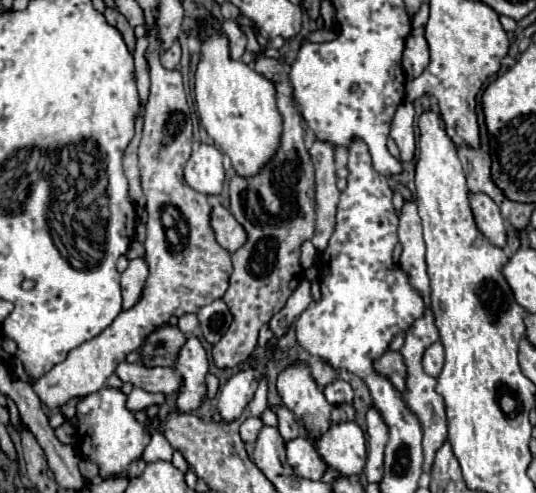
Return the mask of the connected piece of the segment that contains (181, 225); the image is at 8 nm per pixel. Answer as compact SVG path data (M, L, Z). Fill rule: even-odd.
M152 30L150 48L146 52L152 84L144 112L144 132L138 148L142 190L148 210L144 248L150 276L144 294L134 308L120 312L102 334L74 348L64 362L56 364L48 374L36 380L34 392L48 408L62 406L76 396L98 392L112 376L114 366L118 366L118 362L122 362L128 352L134 352L138 346L142 346L150 330L154 330L158 324L166 324L170 316L198 312L212 300L222 298L228 288L228 278L232 272L230 252L226 252L214 238L210 228L208 198L194 192L182 176L184 164L192 152L192 118L182 86L182 76L178 70L166 70L160 64L158 50L160 44L156 40L156 30ZM164 212L170 212L174 218L172 228L162 224Z

